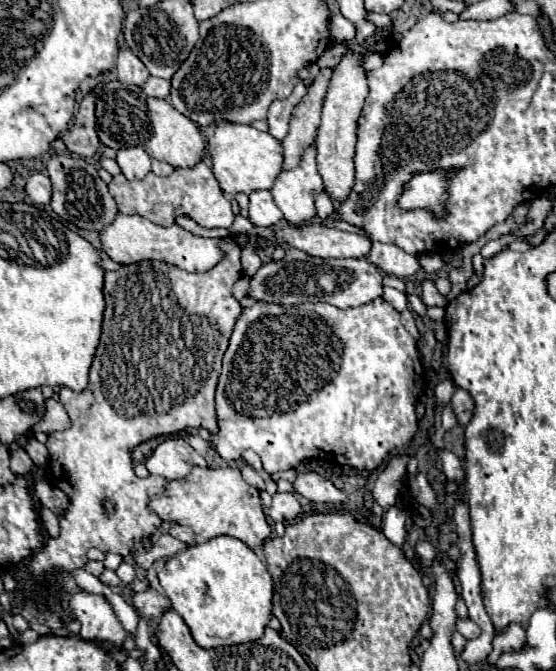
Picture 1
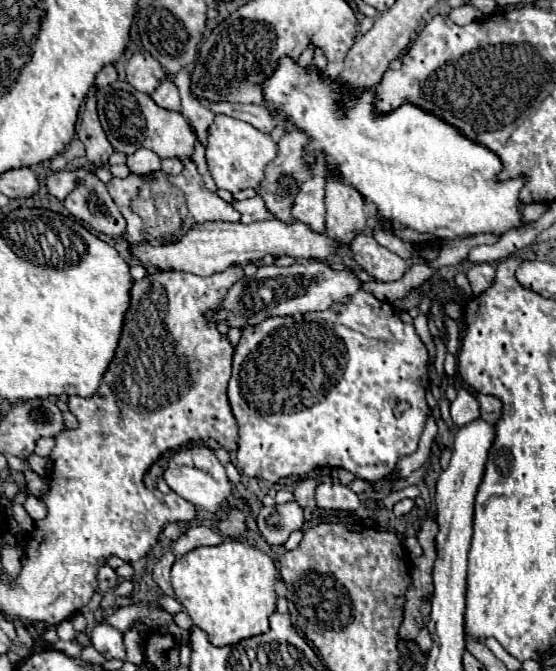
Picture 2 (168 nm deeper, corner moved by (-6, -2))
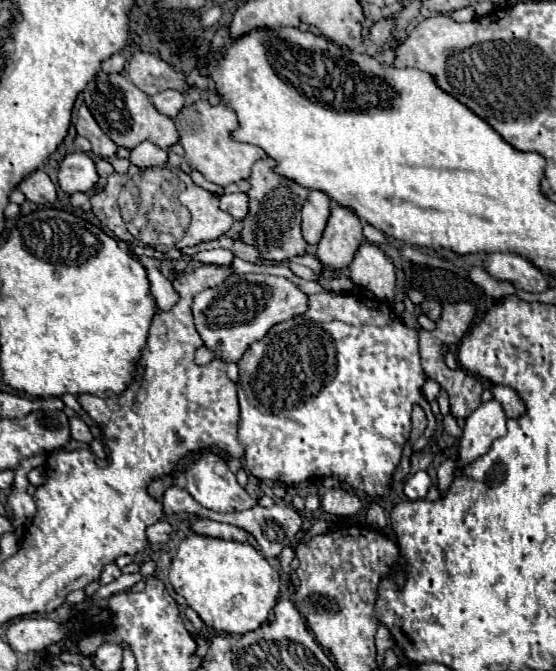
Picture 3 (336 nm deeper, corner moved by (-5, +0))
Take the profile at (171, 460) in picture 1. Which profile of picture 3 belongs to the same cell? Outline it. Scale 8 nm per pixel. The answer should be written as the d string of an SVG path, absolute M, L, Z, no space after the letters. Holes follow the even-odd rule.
M203 454L187 472L187 492L215 512L241 512L256 506L245 488L237 484L227 462L215 454Z

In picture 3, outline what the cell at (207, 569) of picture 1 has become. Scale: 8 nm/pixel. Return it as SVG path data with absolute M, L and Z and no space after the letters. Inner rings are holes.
M187 536L169 568L169 580L201 620L227 634L247 634L259 628L273 610L279 594L279 574L249 544L211 536Z

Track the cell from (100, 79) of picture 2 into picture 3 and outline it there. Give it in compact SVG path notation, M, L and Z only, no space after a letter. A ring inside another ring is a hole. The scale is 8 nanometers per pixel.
M113 54L113 56L109 56L109 58L103 62L103 70L105 70L107 74L111 74L111 72L123 72L123 64L125 64L123 56L121 56L121 54Z

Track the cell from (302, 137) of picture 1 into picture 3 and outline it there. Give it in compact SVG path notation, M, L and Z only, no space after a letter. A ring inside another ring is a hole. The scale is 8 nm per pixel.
M263 158L253 164L251 178L249 178L251 190L247 192L249 212L241 220L239 238L241 242L255 246L261 258L271 262L283 262L283 260L291 260L295 256L307 254L305 250L307 242L301 236L301 208L309 196L309 190L295 184L293 180L287 180L275 174L271 170L273 166L275 166L275 160L271 158Z

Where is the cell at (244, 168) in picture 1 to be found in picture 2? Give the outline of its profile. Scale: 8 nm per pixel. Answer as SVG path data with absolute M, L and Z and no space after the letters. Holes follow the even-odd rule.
M218 114L214 124L210 126L208 136L208 150L206 150L206 162L210 168L210 174L218 188L230 190L232 194L244 190L244 188L260 188L260 182L264 180L264 168L272 158L276 158L276 142L270 134L264 134L256 130L252 124Z

